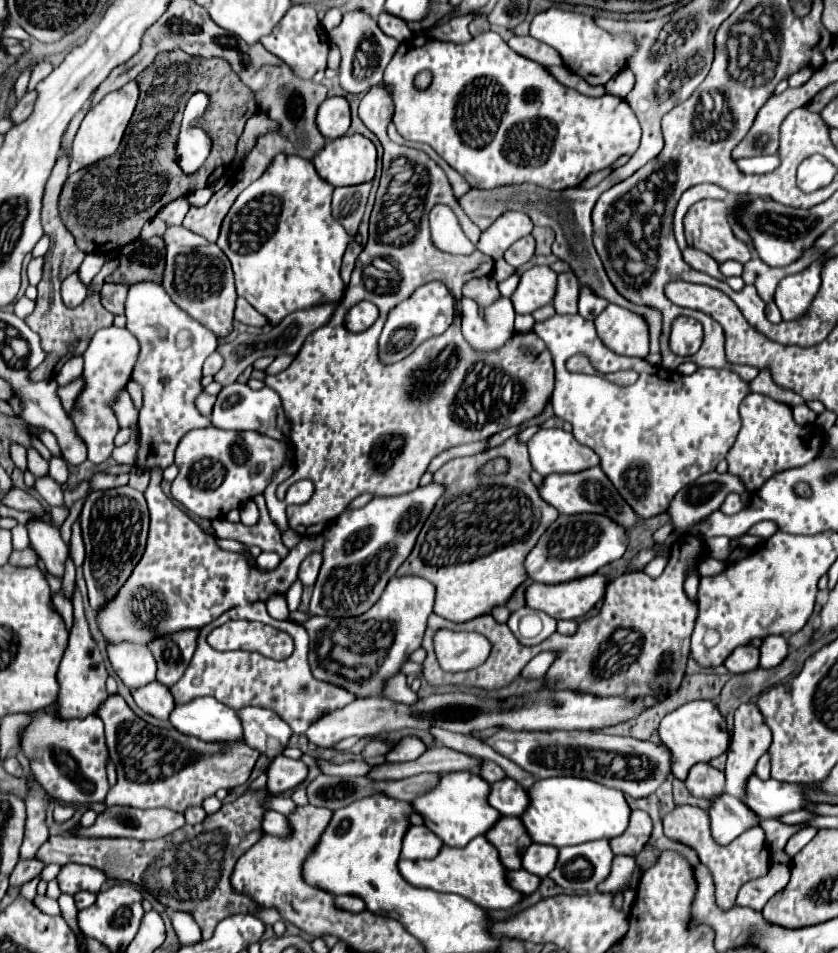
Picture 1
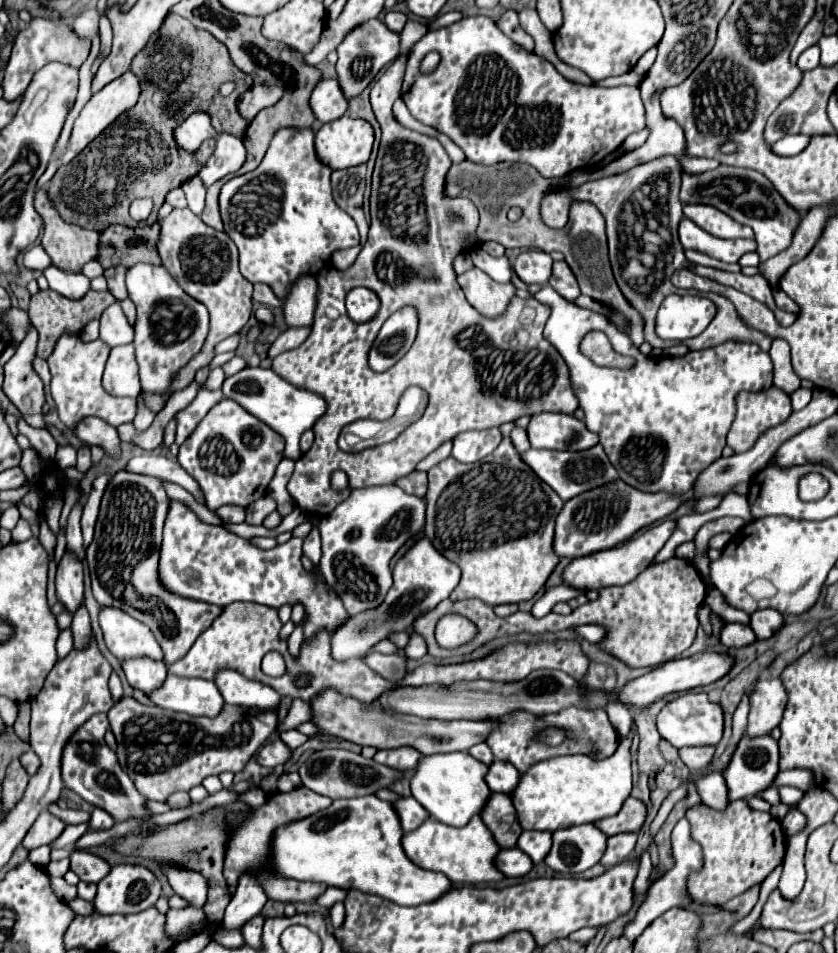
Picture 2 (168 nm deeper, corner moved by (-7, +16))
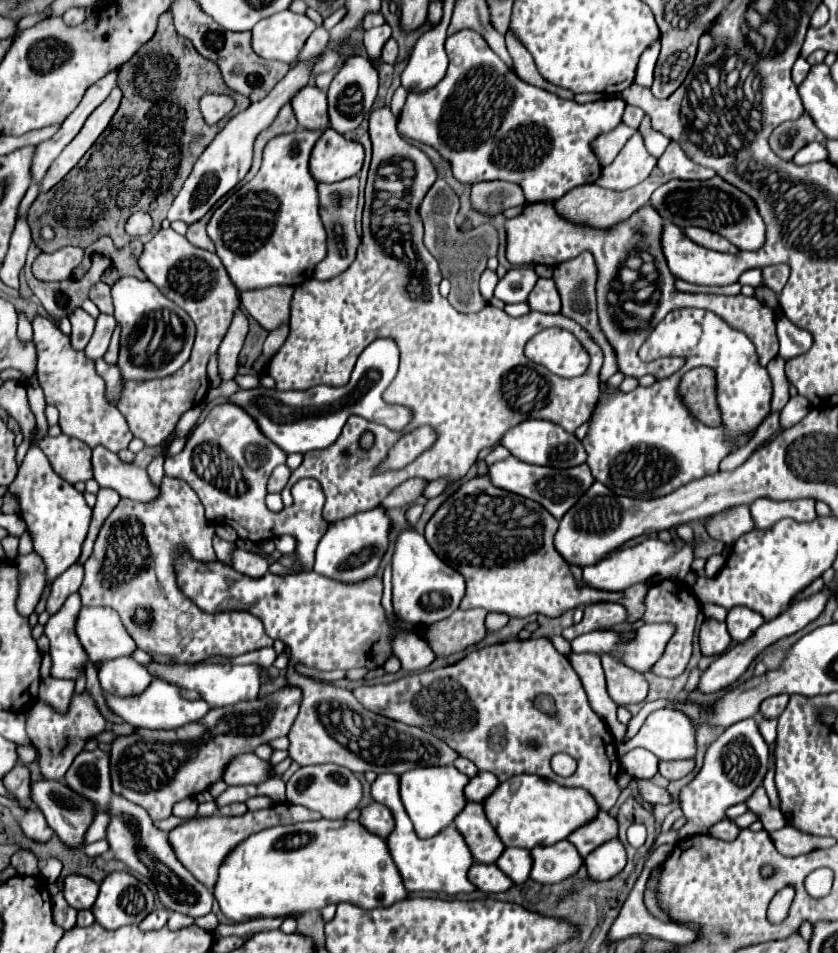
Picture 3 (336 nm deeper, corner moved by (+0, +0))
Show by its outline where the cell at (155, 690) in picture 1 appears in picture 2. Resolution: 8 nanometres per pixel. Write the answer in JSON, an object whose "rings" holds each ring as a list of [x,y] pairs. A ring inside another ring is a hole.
{"rings":[[[149,658],[127,660],[123,662],[123,670],[129,684],[137,690],[143,690],[145,694],[153,692],[153,688],[159,688],[159,684],[163,684],[167,678],[167,666]]]}

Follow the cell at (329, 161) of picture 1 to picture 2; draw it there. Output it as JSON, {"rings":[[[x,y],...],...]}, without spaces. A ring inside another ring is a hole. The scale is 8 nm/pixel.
{"rings":[[[341,116],[339,120],[327,122],[317,130],[315,150],[329,168],[351,168],[369,160],[373,140],[375,132],[369,122]]]}

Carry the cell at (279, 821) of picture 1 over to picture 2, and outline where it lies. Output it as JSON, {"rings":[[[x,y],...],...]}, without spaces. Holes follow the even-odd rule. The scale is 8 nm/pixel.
{"rings":[[[255,788],[247,790],[247,792],[241,796],[241,800],[243,800],[243,802],[247,802],[247,804],[251,804],[253,808],[259,808],[259,806],[263,806],[263,804],[265,804],[263,792],[261,792],[261,790],[255,790]]]}

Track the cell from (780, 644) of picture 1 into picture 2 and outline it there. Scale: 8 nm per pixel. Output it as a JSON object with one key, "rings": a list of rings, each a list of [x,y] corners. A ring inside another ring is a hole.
{"rings":[[[773,608],[757,610],[757,612],[751,614],[751,624],[749,626],[753,628],[753,632],[757,634],[759,640],[767,640],[783,628],[783,616]]]}

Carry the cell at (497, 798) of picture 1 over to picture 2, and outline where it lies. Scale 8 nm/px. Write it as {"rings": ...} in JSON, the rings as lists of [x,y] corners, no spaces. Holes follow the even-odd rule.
{"rings":[[[495,760],[495,762],[489,766],[489,772],[487,772],[487,776],[485,776],[485,782],[487,782],[487,786],[491,788],[491,792],[511,794],[511,792],[517,788],[519,778],[521,778],[521,774],[517,772],[517,768],[513,768],[513,764]]]}

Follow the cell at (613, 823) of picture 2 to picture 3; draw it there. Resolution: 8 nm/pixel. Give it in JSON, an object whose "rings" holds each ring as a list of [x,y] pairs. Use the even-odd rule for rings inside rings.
{"rings":[[[600,812],[586,826],[574,830],[566,840],[570,840],[580,852],[580,856],[586,858],[594,848],[616,836],[618,836],[618,822],[608,812]]]}

